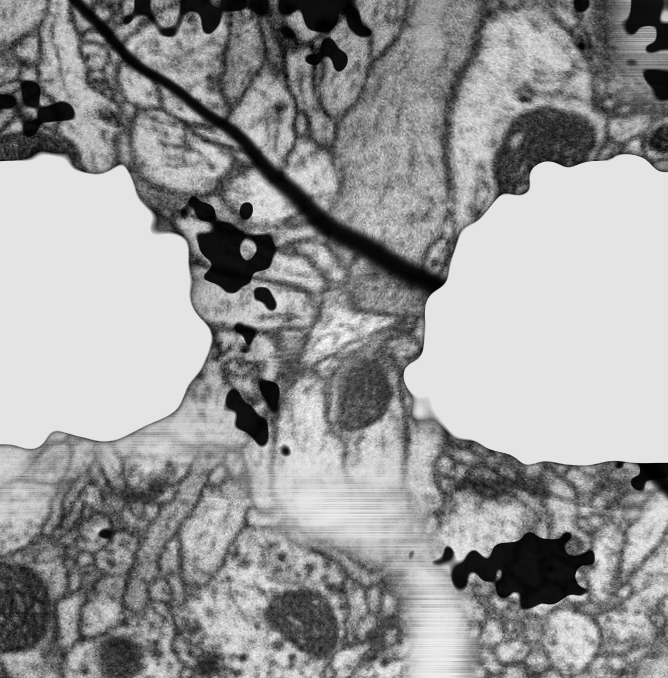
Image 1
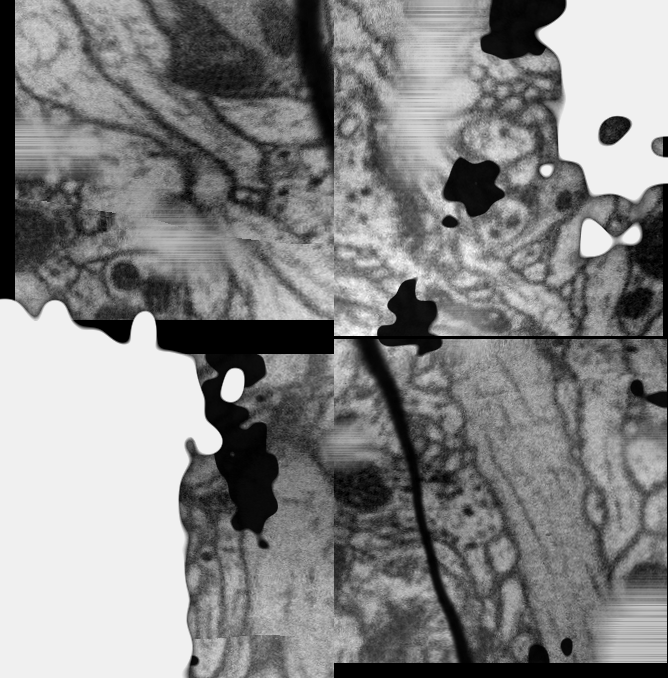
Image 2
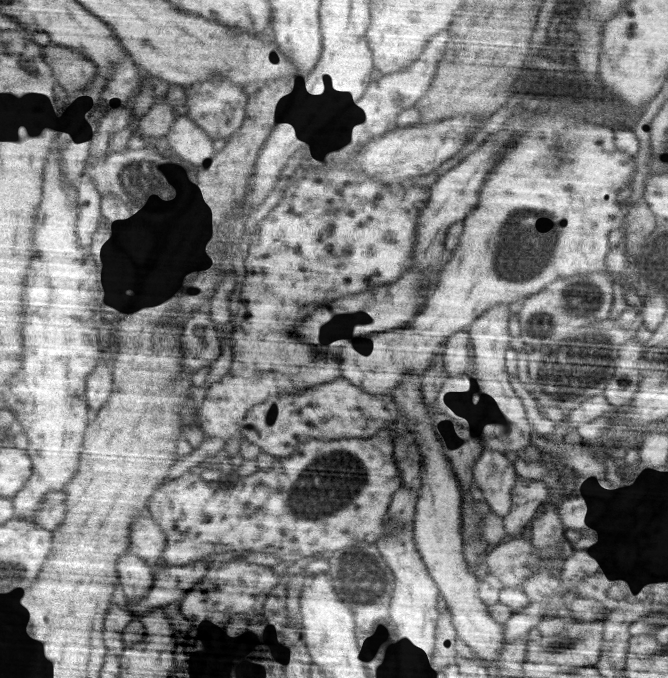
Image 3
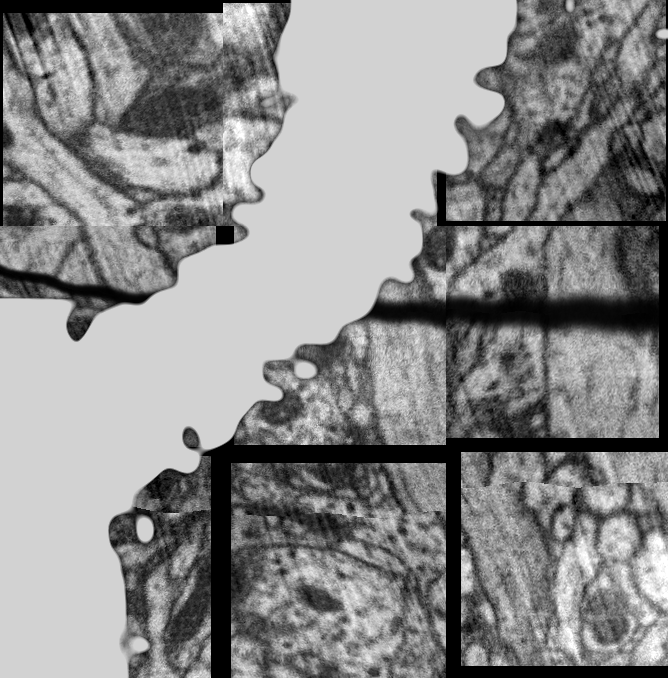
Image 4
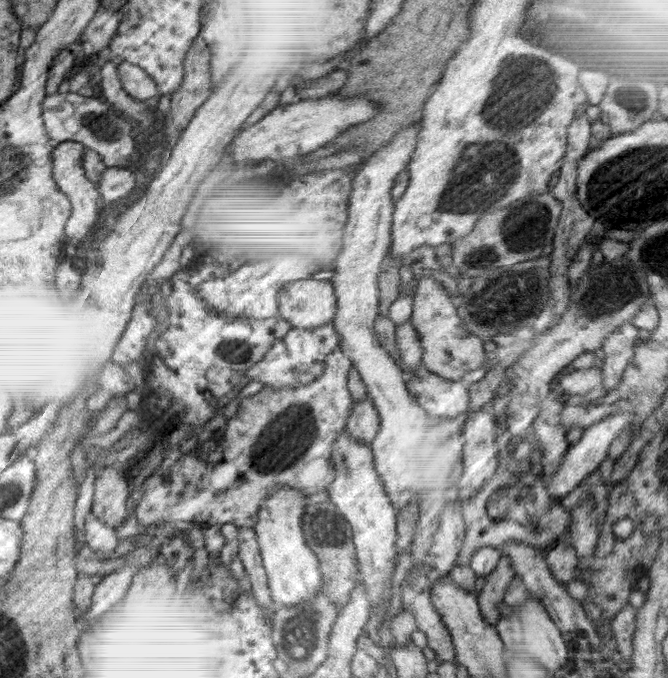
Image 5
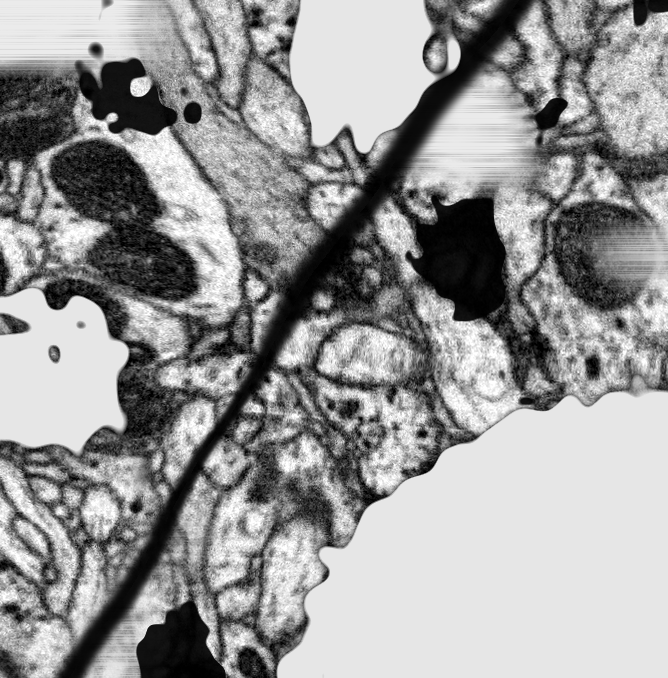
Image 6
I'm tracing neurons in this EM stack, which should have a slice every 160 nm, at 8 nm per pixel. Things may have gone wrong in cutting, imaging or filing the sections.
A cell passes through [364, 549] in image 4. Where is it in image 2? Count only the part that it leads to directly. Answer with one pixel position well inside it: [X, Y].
[446, 555]

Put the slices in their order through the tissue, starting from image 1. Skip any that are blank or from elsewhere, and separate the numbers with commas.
1, 6, 5, 3, 2, 4

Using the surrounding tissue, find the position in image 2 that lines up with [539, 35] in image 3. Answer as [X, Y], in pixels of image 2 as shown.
[187, 27]

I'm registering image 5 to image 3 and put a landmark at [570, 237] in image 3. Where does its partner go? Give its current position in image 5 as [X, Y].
[521, 172]

